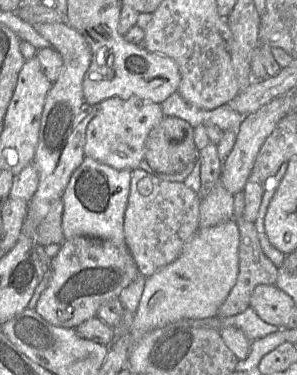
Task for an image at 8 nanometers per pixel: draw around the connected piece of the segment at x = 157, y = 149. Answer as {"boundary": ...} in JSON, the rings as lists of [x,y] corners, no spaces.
{"boundary":[[[164,116],[147,136],[144,159],[149,166],[161,173],[175,174],[183,170],[190,162],[198,160],[199,150],[195,146],[194,128],[185,120]]]}

